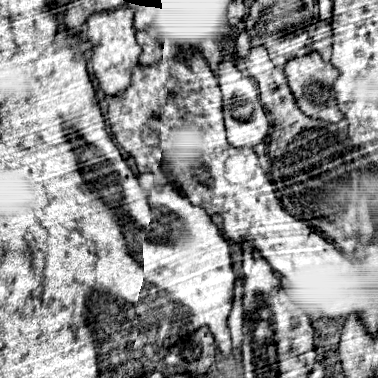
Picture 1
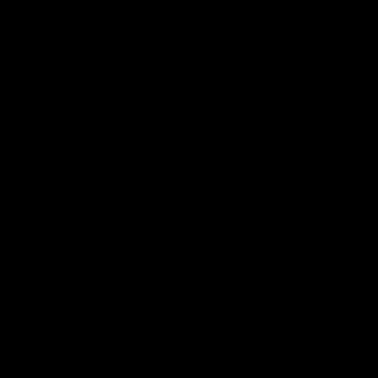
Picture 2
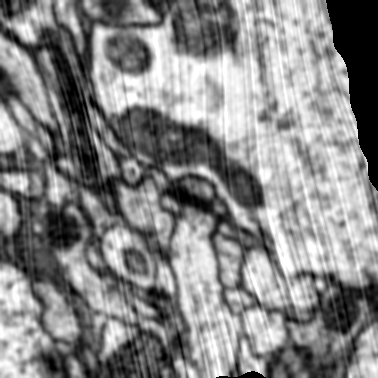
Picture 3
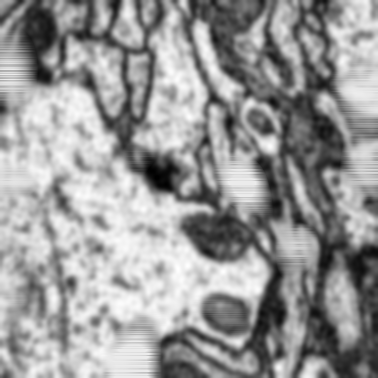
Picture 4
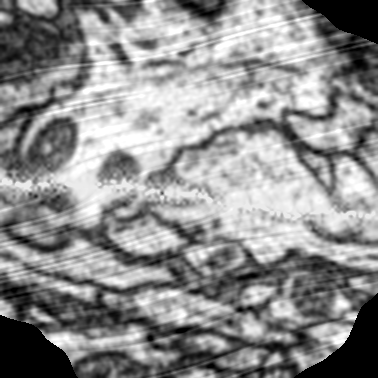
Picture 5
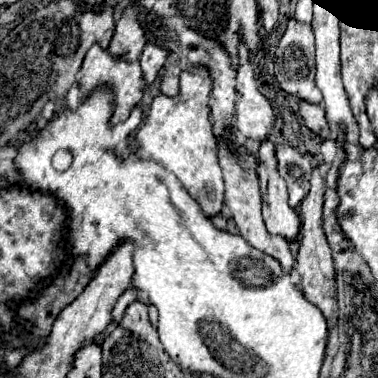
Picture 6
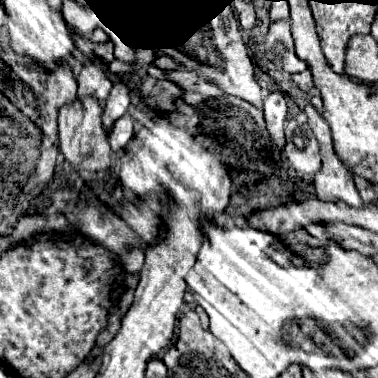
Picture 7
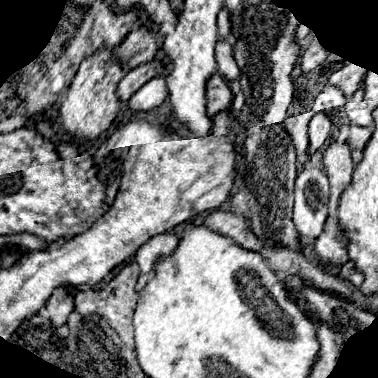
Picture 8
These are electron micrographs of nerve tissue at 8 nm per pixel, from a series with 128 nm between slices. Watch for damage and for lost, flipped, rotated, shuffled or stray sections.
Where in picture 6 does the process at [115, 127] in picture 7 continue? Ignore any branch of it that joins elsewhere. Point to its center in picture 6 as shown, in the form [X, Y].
[224, 310]

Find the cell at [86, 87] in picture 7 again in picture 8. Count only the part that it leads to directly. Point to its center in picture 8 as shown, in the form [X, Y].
[142, 45]

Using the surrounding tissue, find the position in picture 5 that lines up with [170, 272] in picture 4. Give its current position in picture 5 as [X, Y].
[124, 104]

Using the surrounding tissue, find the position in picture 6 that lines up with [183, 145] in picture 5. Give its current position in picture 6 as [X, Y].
[179, 202]

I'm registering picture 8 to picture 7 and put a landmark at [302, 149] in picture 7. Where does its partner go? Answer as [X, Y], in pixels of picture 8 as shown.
[310, 203]

